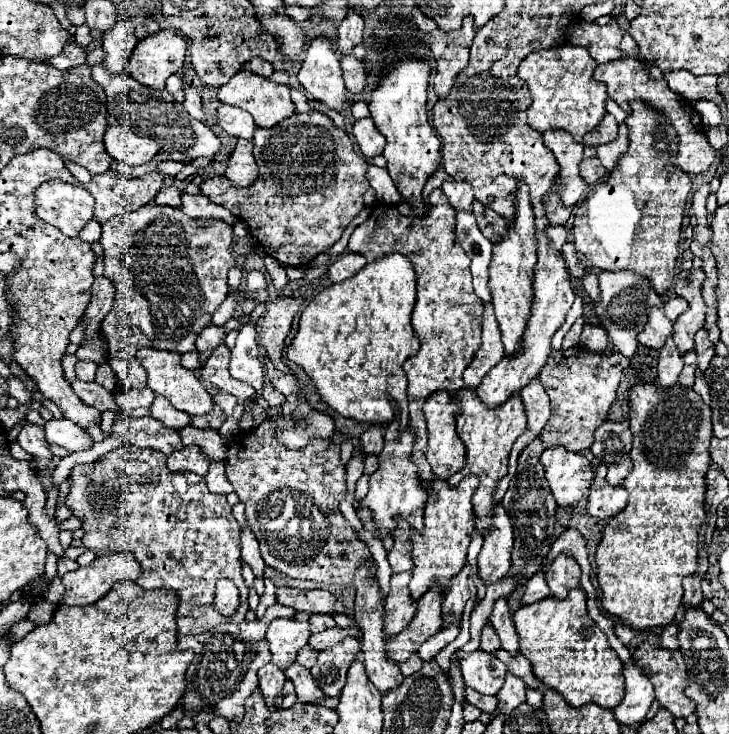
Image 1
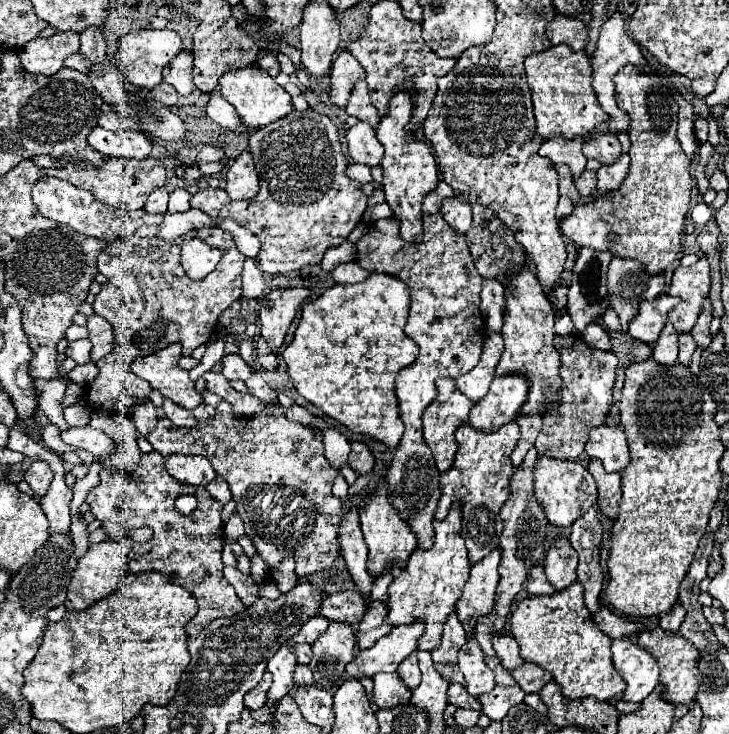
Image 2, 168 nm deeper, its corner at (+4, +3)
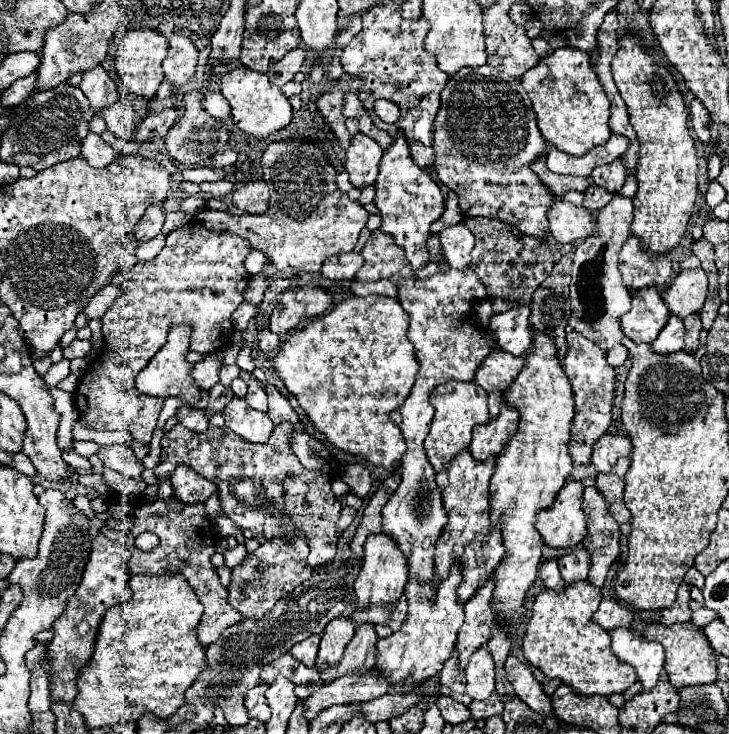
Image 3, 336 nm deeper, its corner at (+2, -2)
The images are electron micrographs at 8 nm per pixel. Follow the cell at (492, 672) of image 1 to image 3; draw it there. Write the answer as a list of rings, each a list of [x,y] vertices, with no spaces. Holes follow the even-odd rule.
[[[486,646],[478,648],[468,660],[466,692],[474,700],[486,700],[494,692],[494,660]]]

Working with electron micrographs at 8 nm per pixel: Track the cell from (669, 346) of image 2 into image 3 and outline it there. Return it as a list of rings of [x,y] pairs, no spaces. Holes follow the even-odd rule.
[[[672,316],[668,324],[662,328],[660,336],[654,340],[652,350],[658,354],[672,354],[684,348],[684,324],[680,318]]]

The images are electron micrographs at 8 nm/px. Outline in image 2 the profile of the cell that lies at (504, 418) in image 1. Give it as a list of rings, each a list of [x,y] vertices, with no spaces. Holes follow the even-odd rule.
[[[510,421],[502,429],[494,433],[480,433],[470,425],[462,425],[456,431],[458,453],[454,465],[442,473],[440,489],[442,497],[436,509],[436,521],[444,521],[452,503],[460,501],[462,505],[462,537],[466,541],[470,565],[482,561],[490,551],[500,547],[500,533],[502,533],[502,519],[500,507],[510,495],[510,479],[514,475],[514,465],[510,461],[512,449],[516,447],[520,437],[520,427]]]

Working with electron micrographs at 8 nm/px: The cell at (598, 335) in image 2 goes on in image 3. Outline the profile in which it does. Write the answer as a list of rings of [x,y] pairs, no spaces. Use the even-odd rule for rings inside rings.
[[[618,344],[616,348],[612,348],[612,350],[608,350],[606,352],[606,358],[608,358],[608,362],[612,364],[612,366],[622,366],[624,364],[624,360],[628,358],[628,350],[622,346],[622,344]]]

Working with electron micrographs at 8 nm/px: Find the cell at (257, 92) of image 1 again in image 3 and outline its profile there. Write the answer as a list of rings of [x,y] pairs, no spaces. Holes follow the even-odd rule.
[[[236,68],[228,74],[224,74],[220,92],[230,102],[234,124],[248,136],[262,140],[262,138],[270,136],[272,132],[278,132],[284,126],[288,126],[292,120],[292,108],[290,108],[288,98],[284,96],[284,92],[278,86],[274,86],[266,74],[260,74],[256,70]]]

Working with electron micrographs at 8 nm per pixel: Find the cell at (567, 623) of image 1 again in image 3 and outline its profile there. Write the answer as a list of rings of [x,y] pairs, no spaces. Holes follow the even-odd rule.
[[[580,580],[576,584],[566,586],[562,594],[544,590],[536,596],[532,606],[532,618],[528,620],[528,628],[522,640],[522,652],[530,666],[540,668],[548,678],[560,678],[564,684],[568,684],[572,690],[576,690],[580,696],[612,696],[626,692],[636,682],[636,672],[632,666],[618,660],[610,650],[610,634],[592,622],[592,614],[596,612],[600,604],[600,590],[596,590],[588,580]]]

